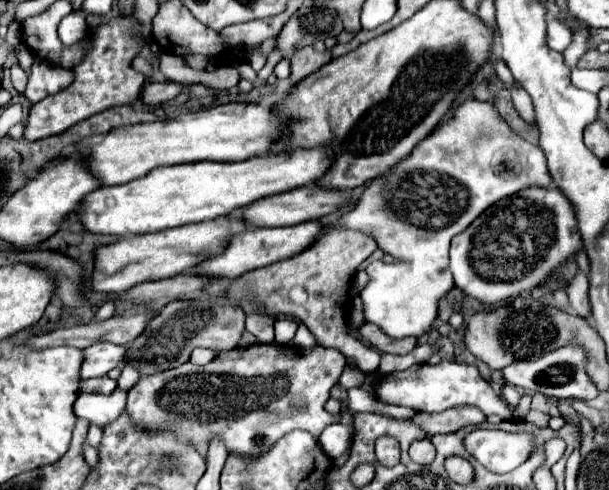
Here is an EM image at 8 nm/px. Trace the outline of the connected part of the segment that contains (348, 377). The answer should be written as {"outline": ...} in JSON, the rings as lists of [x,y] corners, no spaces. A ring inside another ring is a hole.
{"outline":[[[347,364],[345,370],[343,370],[343,376],[339,380],[339,388],[349,390],[349,388],[355,388],[355,386],[363,386],[363,382],[365,382],[365,374],[357,366]]]}

